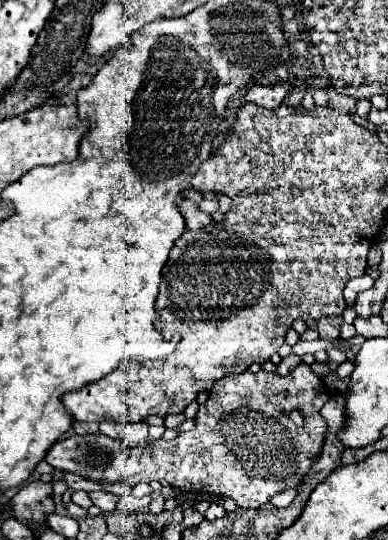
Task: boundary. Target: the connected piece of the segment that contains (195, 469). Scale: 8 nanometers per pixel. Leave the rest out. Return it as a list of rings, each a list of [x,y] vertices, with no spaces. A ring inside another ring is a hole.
[[[299,363],[289,375],[277,373],[251,373],[243,371],[235,377],[221,377],[209,391],[209,399],[197,411],[197,423],[191,431],[179,433],[175,439],[165,441],[143,441],[139,445],[127,447],[123,441],[113,441],[113,437],[103,437],[103,433],[71,435],[57,441],[45,455],[45,461],[61,471],[77,473],[85,479],[105,483],[125,481],[127,485],[137,485],[139,481],[161,481],[177,487],[181,491],[195,491],[213,497],[231,497],[243,509],[257,509],[269,503],[269,499],[285,489],[297,487],[301,479],[309,473],[309,467],[317,461],[325,435],[327,421],[319,415],[319,409],[329,401],[329,393],[321,377],[311,371],[311,365]],[[293,409],[305,413],[305,425],[297,427],[289,419]]]

